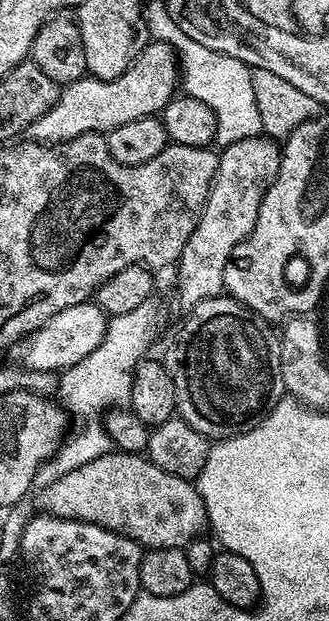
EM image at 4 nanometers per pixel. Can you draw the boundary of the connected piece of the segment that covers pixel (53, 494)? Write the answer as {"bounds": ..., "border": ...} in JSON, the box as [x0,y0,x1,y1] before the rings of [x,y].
{"bounds":[33,452,208,550],"border":[[[111,452],[68,472],[53,480],[52,484],[33,495],[37,509],[43,514],[55,514],[57,518],[77,518],[80,522],[91,522],[131,538],[146,550],[156,548],[185,548],[194,538],[203,537],[208,530],[206,505],[200,496],[197,485],[189,478],[172,476],[164,468],[156,468],[149,457],[142,454]]]}

